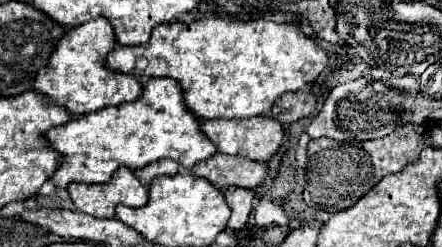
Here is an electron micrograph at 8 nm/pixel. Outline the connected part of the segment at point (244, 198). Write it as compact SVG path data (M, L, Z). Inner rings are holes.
M231 186L231 188L223 190L223 196L225 196L225 202L231 208L231 218L229 218L227 226L231 230L241 230L245 226L247 218L249 218L251 206L253 206L253 192Z

